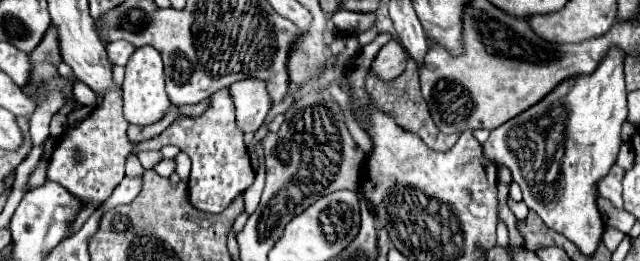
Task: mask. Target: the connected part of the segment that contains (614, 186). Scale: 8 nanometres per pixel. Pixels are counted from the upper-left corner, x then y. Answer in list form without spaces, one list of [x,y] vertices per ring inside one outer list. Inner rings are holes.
[[[614,165],[614,167],[610,169],[610,173],[598,183],[598,193],[600,193],[600,197],[610,199],[618,209],[624,209],[622,199],[622,175],[624,175],[624,169]]]

